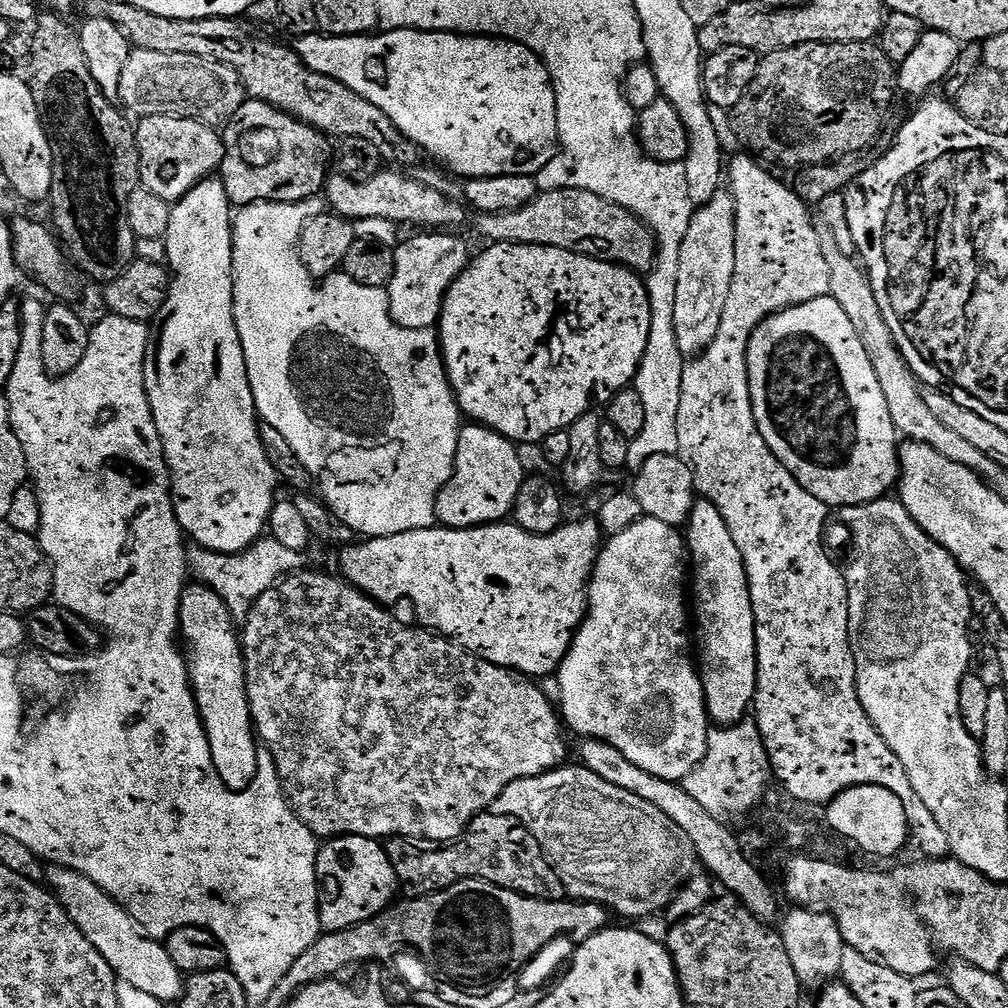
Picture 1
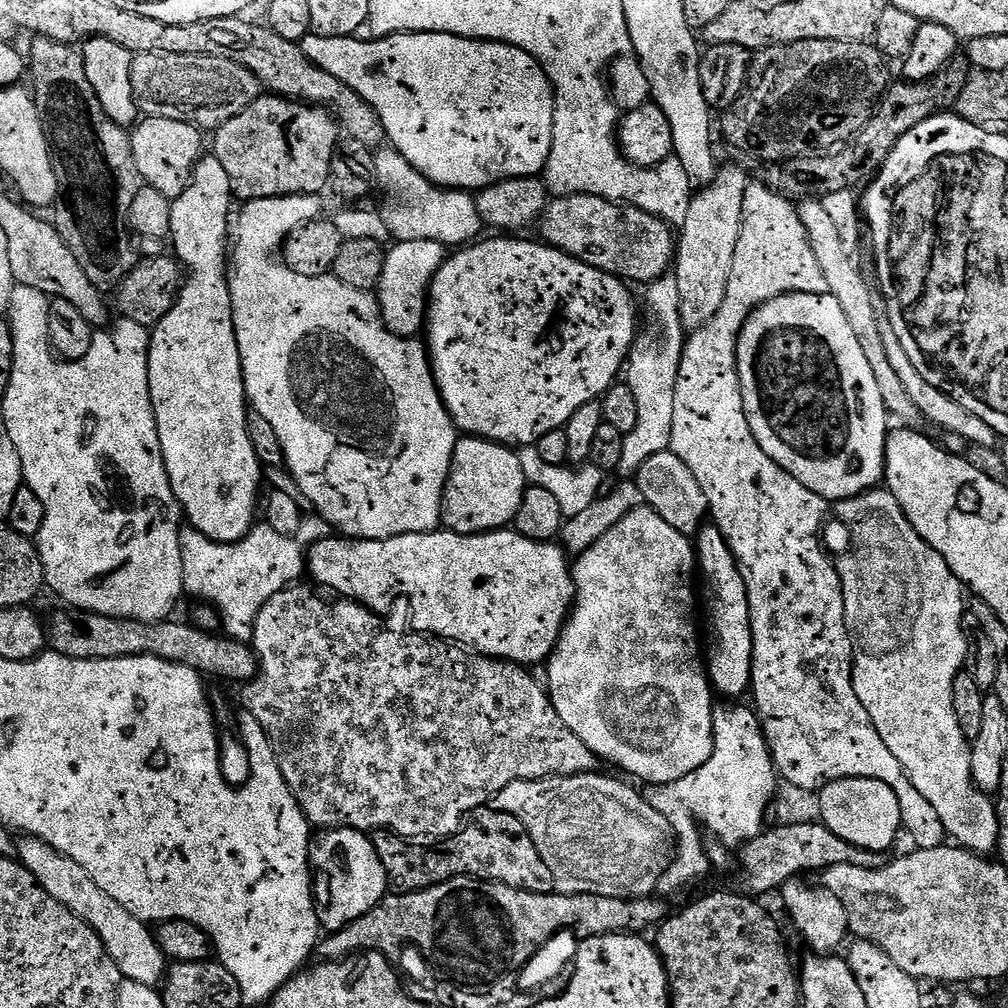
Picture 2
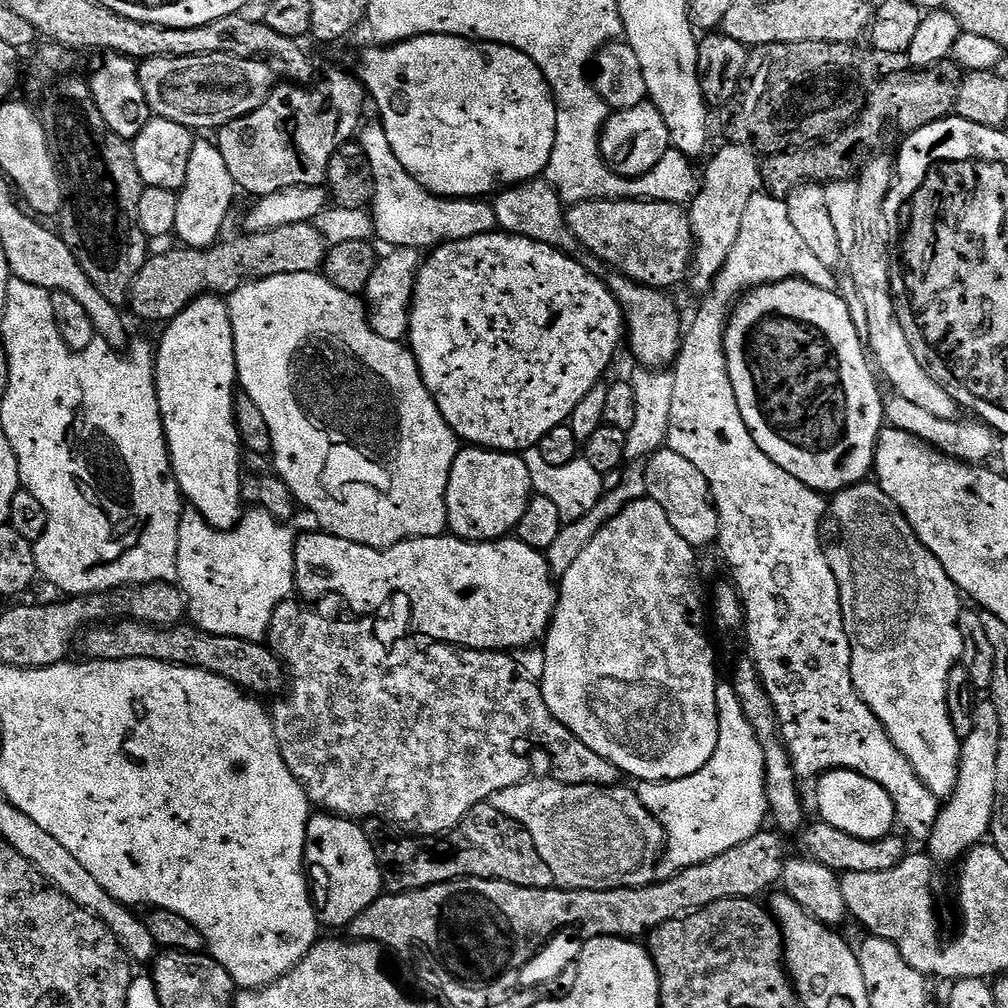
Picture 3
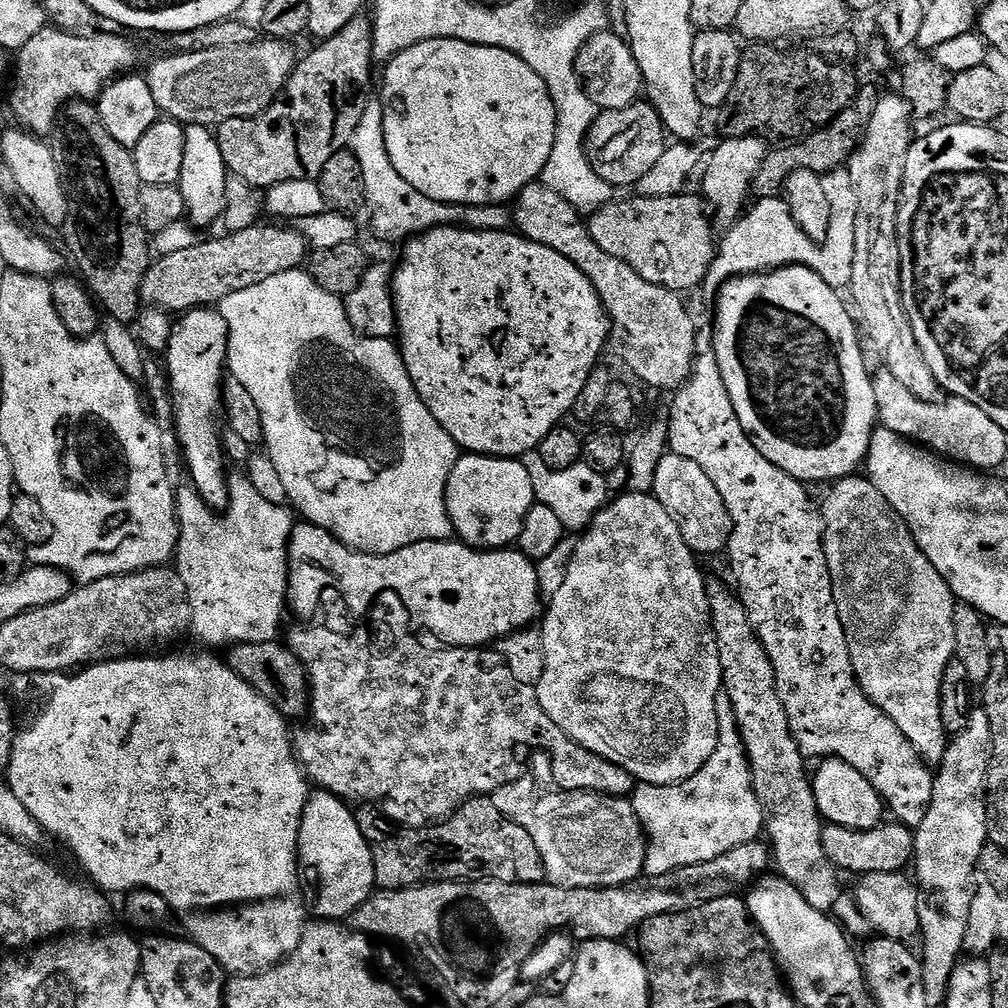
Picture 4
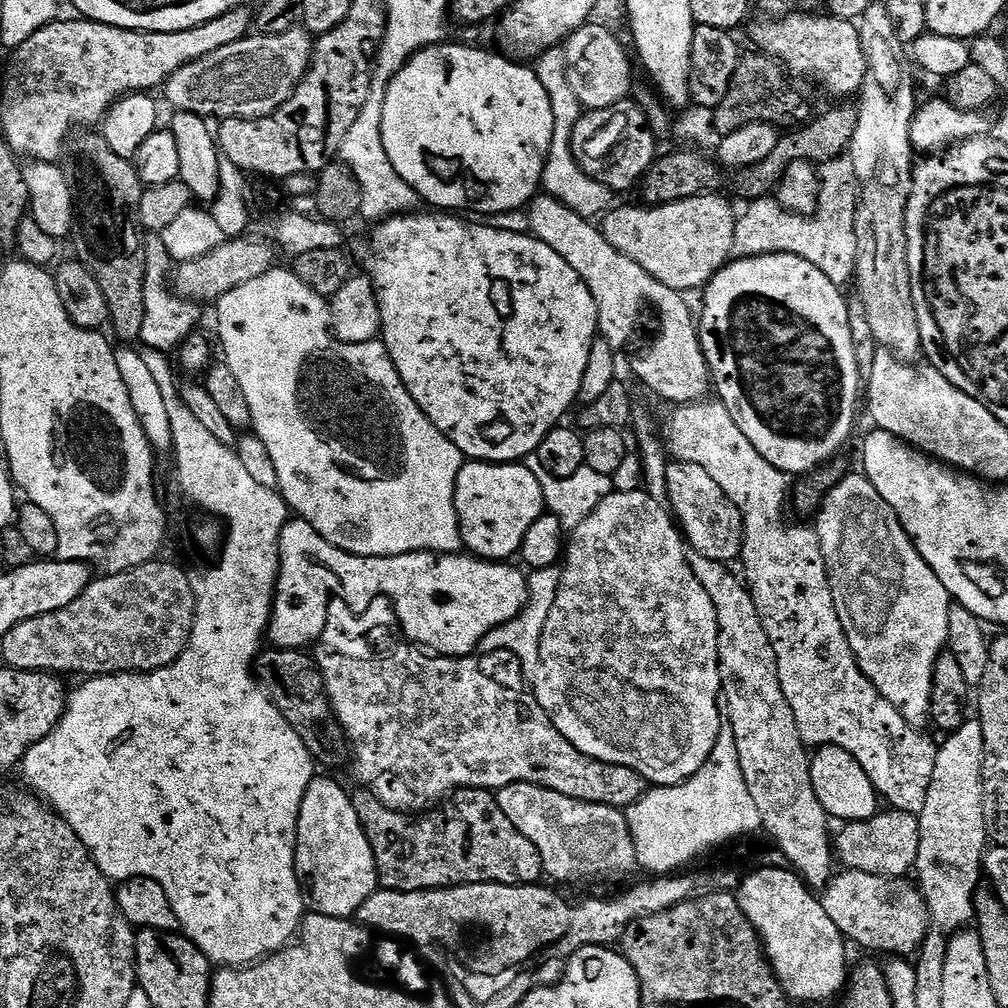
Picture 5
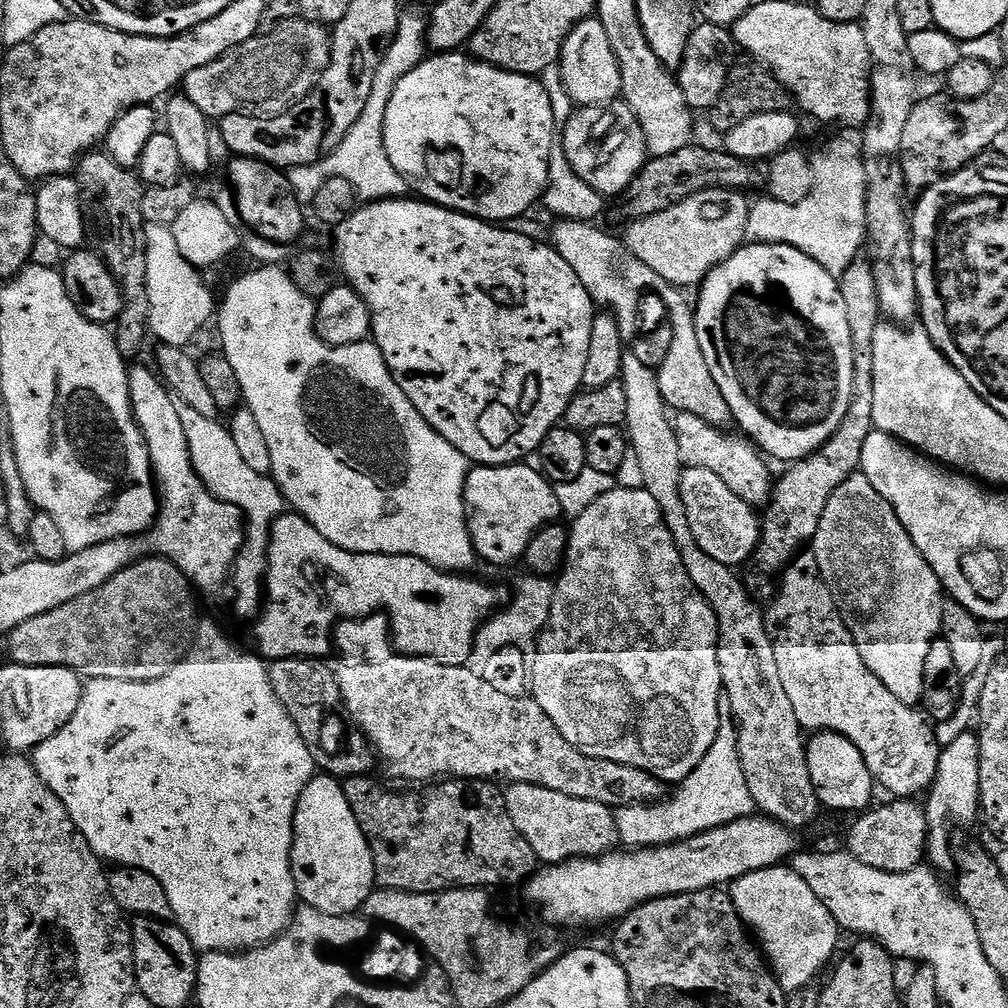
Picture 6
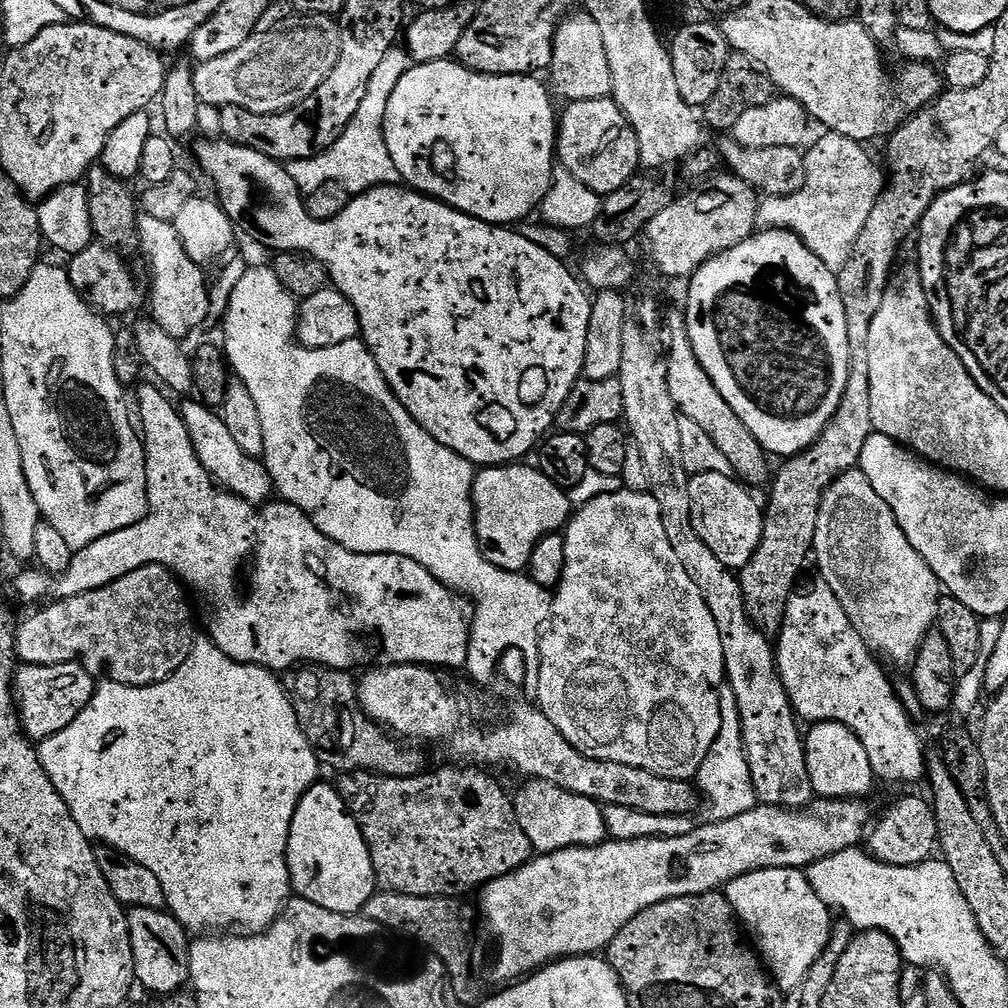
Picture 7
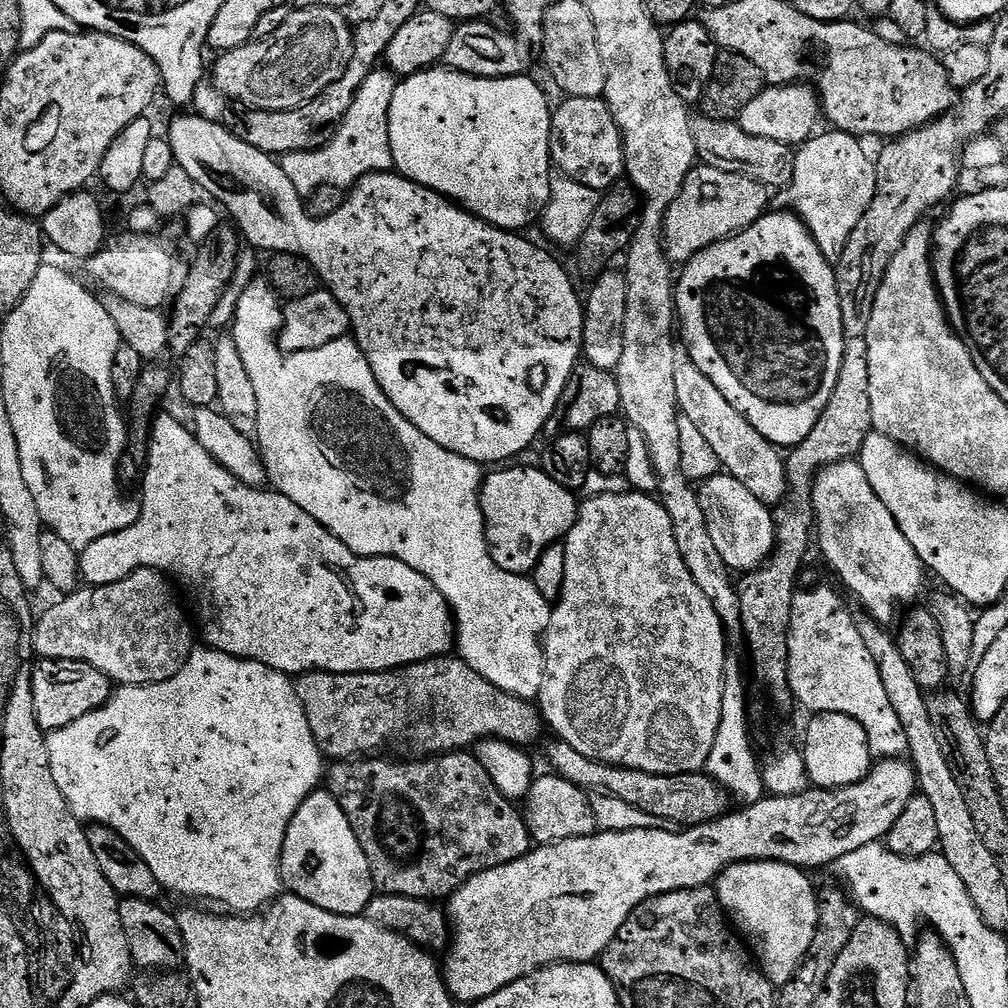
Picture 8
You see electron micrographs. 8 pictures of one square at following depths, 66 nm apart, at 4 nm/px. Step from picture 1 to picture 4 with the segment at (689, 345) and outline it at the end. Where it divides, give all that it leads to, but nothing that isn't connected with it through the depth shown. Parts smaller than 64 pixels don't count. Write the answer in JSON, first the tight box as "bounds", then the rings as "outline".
{"bounds":[702,136,770,230],"outline":[[[763,136],[724,138],[719,142],[721,144],[713,150],[709,160],[707,157],[702,168],[702,173],[704,172],[702,196],[714,217],[715,223],[719,227],[721,224],[721,229],[727,230],[740,219],[745,211],[750,200],[754,174],[758,174],[758,166],[762,166],[766,154],[770,151],[770,144]]]}

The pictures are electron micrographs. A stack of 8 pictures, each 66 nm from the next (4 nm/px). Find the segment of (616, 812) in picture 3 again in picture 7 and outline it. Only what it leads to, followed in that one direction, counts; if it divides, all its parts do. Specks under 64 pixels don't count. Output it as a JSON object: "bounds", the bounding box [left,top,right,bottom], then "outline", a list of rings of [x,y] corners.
{"bounds":[514,779,609,853],"outline":[[[529,779],[514,792],[518,826],[522,826],[526,838],[530,838],[537,853],[557,852],[567,848],[589,848],[609,839],[604,821],[604,810],[595,800],[570,790],[562,790],[554,782]]]}

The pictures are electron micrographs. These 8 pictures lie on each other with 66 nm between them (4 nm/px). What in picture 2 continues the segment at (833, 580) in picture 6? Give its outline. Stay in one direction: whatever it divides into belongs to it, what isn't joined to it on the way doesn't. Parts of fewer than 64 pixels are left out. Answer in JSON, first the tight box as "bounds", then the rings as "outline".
{"bounds":[834,486,1000,854],"outline":[[[877,486],[870,492],[863,492],[854,498],[835,501],[834,516],[841,520],[848,527],[848,532],[852,535],[852,549],[845,554],[841,560],[835,561],[836,572],[840,575],[840,585],[842,586],[842,598],[844,599],[844,617],[848,633],[852,639],[852,685],[854,694],[858,702],[862,702],[862,710],[870,714],[870,722],[874,722],[874,730],[878,730],[878,738],[886,742],[886,747],[890,749],[890,754],[898,758],[902,766],[904,776],[914,782],[914,790],[934,806],[938,813],[938,818],[942,818],[942,826],[949,837],[952,836],[957,845],[962,848],[969,848],[971,852],[981,854],[992,854],[997,851],[1000,842],[1000,815],[996,813],[996,804],[989,793],[980,789],[972,777],[971,772],[971,747],[970,741],[962,734],[962,726],[958,726],[958,714],[954,714],[954,678],[965,667],[968,659],[968,638],[964,634],[964,618],[966,615],[966,604],[964,608],[964,596],[966,589],[960,580],[946,566],[946,558],[938,554],[925,540],[920,537],[918,530],[910,526],[906,514],[902,514],[902,506],[894,498],[894,494]]]}

